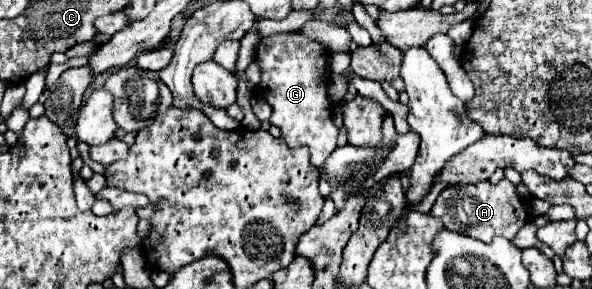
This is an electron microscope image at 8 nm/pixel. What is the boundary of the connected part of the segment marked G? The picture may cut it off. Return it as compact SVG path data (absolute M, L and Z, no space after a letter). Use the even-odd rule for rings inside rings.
M280 32L260 40L256 58L262 70L262 82L256 94L272 106L270 124L280 128L288 148L310 148L310 162L320 170L320 194L328 196L334 190L334 182L324 174L324 162L338 148L336 138L340 132L332 120L332 102L328 100L328 50L320 42L308 40L302 32Z

